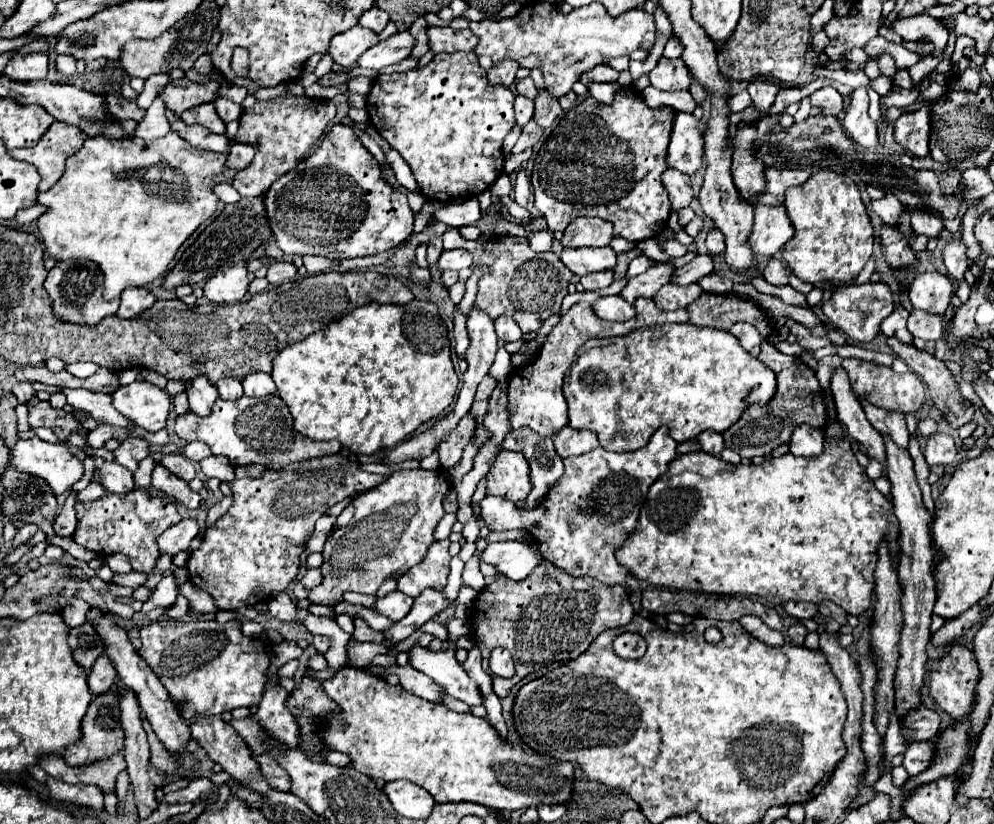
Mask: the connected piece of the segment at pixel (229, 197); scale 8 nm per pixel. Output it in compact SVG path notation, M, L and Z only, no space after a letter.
M221 183L221 185L217 185L213 193L219 195L219 199L221 199L223 203L237 203L237 201L241 199L239 193L233 193L233 189L231 189L229 183Z

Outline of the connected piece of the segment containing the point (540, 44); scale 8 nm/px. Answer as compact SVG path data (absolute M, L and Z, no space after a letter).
M529 1L513 17L469 21L469 29L479 35L479 43L473 49L477 57L491 57L493 63L501 63L513 57L519 67L541 69L545 87L553 97L565 95L573 87L573 83L581 79L583 73L597 67L599 63L607 63L613 57L631 55L631 51L635 49L651 49L655 41L655 23L651 13L635 9L627 15L611 17L601 7L601 3L579 7L565 15L551 3Z

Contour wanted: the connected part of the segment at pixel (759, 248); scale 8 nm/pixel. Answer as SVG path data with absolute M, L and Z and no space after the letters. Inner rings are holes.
M757 205L755 207L755 225L749 235L749 245L755 255L773 257L789 239L793 227L787 219L785 207L769 207Z

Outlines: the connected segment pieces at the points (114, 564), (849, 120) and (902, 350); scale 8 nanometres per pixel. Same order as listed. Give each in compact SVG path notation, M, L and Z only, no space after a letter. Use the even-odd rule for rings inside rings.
M123 553L109 555L109 557L107 557L107 565L111 567L111 571L117 571L117 573L131 573L131 571L133 571L127 555L123 555Z
M857 87L851 93L851 101L845 109L845 119L843 127L849 133L849 137L859 143L861 147L877 147L879 137L877 137L877 125L869 119L867 115L869 107L869 97L867 97L867 87Z
M889 337L887 343L895 351L895 355L901 357L909 365L909 369L927 383L933 401L937 403L937 407L943 413L947 413L945 419L949 421L949 425L953 429L959 429L961 425L971 421L975 409L971 405L967 405L965 399L957 393L955 383L951 379L951 371L947 369L947 365L943 361L939 361L937 357L933 357L927 351L917 349L915 345L901 343L895 337Z

